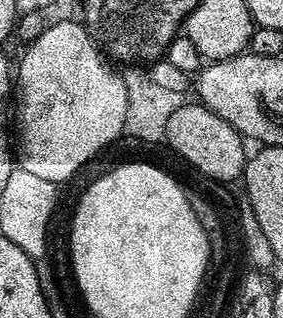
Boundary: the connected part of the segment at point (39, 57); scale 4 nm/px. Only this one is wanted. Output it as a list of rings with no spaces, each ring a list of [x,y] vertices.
[[[65,17],[59,18],[52,29],[44,29],[36,41],[32,41],[25,48],[22,60],[16,63],[16,155],[20,165],[28,169],[34,176],[44,177],[45,180],[62,185],[65,179],[70,179],[97,151],[102,151],[118,134],[122,135],[125,128],[125,113],[128,112],[128,87],[123,79],[123,72],[114,68],[115,64],[104,54],[95,36],[81,22],[73,23]]]

